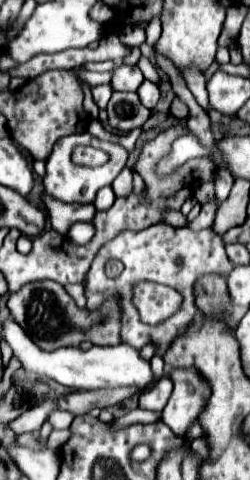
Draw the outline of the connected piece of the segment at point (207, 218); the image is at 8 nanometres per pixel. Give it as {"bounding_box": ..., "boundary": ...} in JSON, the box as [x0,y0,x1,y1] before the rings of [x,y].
{"bounding_box":[188,203,215,229],"boundary":[[[205,203],[199,217],[195,221],[191,221],[188,227],[191,229],[205,229],[205,227],[213,227],[213,219],[215,219],[215,203]]]}

